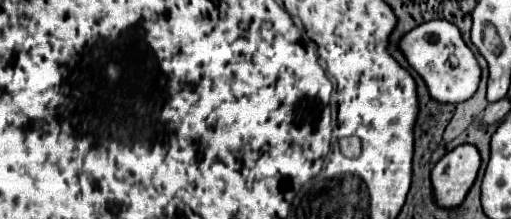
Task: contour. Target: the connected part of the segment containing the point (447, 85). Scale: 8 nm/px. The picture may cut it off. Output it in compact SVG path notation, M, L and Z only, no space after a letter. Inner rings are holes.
M428 21L412 29L404 35L400 41L402 51L408 59L408 63L420 73L420 77L426 81L430 95L442 103L462 103L474 95L480 83L480 65L470 51L470 47L462 41L460 31L456 25L448 21Z

